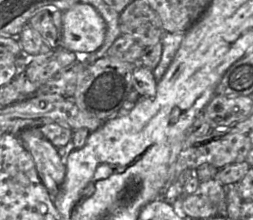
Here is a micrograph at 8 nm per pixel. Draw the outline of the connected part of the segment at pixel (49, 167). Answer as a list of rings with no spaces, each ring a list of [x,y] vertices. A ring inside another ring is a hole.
[[[28,127],[17,134],[20,142],[32,156],[37,174],[51,196],[60,190],[66,166],[57,148],[46,139],[38,127]]]

